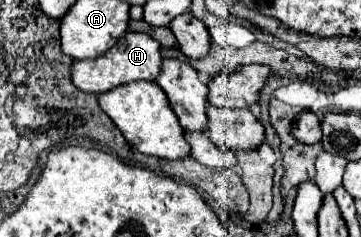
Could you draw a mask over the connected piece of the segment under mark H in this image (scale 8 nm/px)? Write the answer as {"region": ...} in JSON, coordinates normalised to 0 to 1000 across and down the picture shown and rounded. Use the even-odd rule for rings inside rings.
{"region":[[[346,135],[313,203],[302,203],[274,245],[247,253],[208,253],[197,270],[197,346],[230,380],[258,397],[285,397],[319,363],[374,346],[374,338],[429,338],[435,304],[446,304],[446,228],[440,177],[429,177],[413,143],[396,135]]]}

